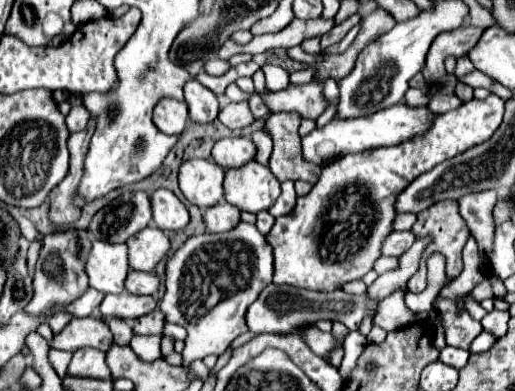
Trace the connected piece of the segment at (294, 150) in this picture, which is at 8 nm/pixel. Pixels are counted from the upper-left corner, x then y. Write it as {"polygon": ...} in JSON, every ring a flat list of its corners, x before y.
{"polygon":[[273,113,267,117,263,129,273,139,273,155,269,159,269,169,279,181,301,179,313,185,321,175,321,167,311,165,303,159,297,133,299,123,301,117,297,113]]}

